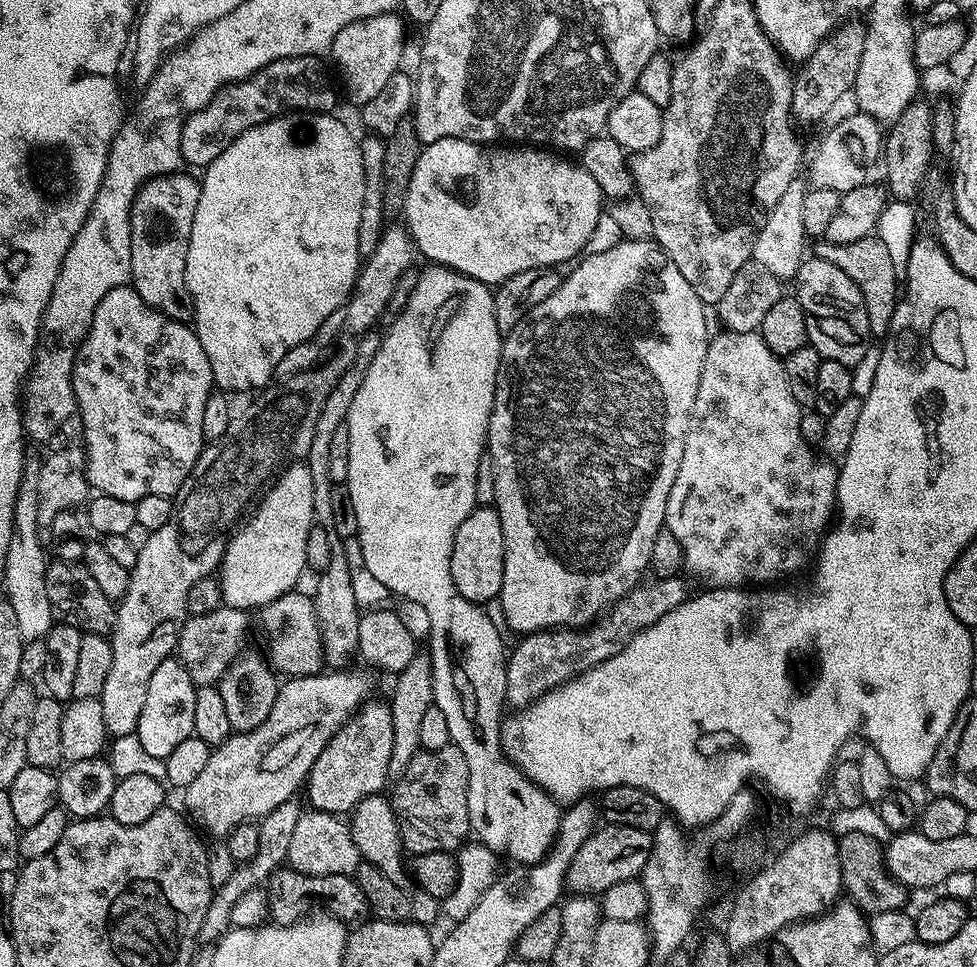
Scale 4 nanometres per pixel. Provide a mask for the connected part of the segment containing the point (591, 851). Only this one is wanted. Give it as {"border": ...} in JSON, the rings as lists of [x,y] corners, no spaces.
{"border":[[[604,824],[597,827],[586,842],[580,844],[577,852],[571,853],[566,864],[566,881],[576,896],[599,897],[614,882],[637,879],[643,873],[646,862],[652,853],[652,833],[634,830],[634,826]]]}

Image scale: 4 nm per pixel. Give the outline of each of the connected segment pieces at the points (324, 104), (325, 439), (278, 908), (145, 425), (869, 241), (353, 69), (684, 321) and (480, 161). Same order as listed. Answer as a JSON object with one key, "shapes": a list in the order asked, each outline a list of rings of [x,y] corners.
{"shapes":[[[[287,56],[262,66],[246,80],[235,80],[232,84],[219,88],[205,108],[199,112],[191,112],[184,120],[180,135],[181,161],[185,165],[193,164],[197,170],[203,170],[210,162],[214,162],[214,158],[218,158],[218,154],[222,154],[226,146],[230,146],[230,142],[234,142],[234,138],[238,138],[247,128],[252,128],[255,124],[273,120],[275,116],[289,112],[331,113],[335,109],[332,107],[336,104],[336,92],[332,89],[332,84],[328,81],[320,62],[315,56]]],[[[371,330],[364,333],[356,342],[357,350],[355,360],[351,368],[341,376],[336,386],[328,392],[326,402],[319,411],[318,420],[315,422],[314,437],[311,438],[311,444],[308,447],[308,455],[306,463],[311,472],[314,483],[314,516],[315,523],[322,526],[323,530],[334,526],[334,514],[331,510],[332,489],[334,487],[332,480],[329,478],[329,462],[330,462],[330,445],[334,433],[338,430],[338,426],[347,423],[350,410],[350,402],[354,402],[354,395],[358,392],[358,386],[362,384],[366,370],[370,368],[370,362],[373,361],[374,354],[381,345],[382,334],[379,331]]],[[[277,870],[268,877],[266,881],[266,891],[268,894],[268,920],[272,924],[290,926],[305,919],[309,915],[311,906],[315,900],[324,900],[324,904],[329,913],[337,920],[351,922],[359,921],[360,915],[368,912],[368,903],[358,886],[358,882],[352,876],[342,874],[302,874],[295,870]]],[[[131,286],[110,290],[106,294],[106,298],[102,298],[102,302],[98,302],[88,332],[76,353],[76,361],[72,367],[72,389],[76,399],[78,420],[80,416],[80,424],[84,427],[82,444],[87,456],[86,475],[89,485],[101,496],[122,498],[133,502],[142,499],[145,494],[175,497],[182,482],[186,482],[190,470],[196,465],[196,459],[206,447],[206,441],[202,434],[202,410],[206,407],[208,397],[214,391],[210,358],[206,358],[206,350],[202,350],[202,342],[197,338],[195,331],[185,321],[170,318],[158,309],[149,306]]],[[[873,234],[862,238],[858,242],[845,244],[830,244],[820,242],[814,249],[815,255],[821,256],[826,262],[834,262],[854,286],[862,294],[862,302],[866,306],[866,318],[870,318],[870,330],[873,337],[883,338],[888,335],[888,327],[894,318],[894,310],[898,303],[898,273],[894,270],[894,262],[890,262],[890,253],[886,251],[886,242],[882,242],[879,235]]],[[[383,12],[377,16],[368,16],[364,20],[350,22],[350,26],[338,30],[330,49],[330,56],[336,59],[336,68],[340,71],[340,80],[344,83],[345,90],[348,91],[350,103],[363,106],[370,102],[370,98],[374,98],[378,90],[382,90],[382,86],[386,86],[386,82],[390,82],[392,75],[401,67],[400,59],[404,56],[405,21],[400,21],[398,17],[399,15],[391,12]]],[[[624,238],[620,243],[614,245],[612,249],[602,250],[601,253],[592,252],[585,255],[576,266],[577,268],[569,276],[565,275],[561,279],[559,286],[554,290],[554,294],[550,294],[550,298],[538,302],[538,306],[534,306],[532,312],[527,312],[518,322],[518,326],[514,326],[514,330],[510,330],[503,337],[500,345],[500,376],[496,380],[496,397],[494,398],[492,413],[488,419],[486,452],[490,460],[492,456],[492,492],[496,495],[494,507],[498,518],[502,522],[502,538],[504,539],[504,569],[502,570],[502,590],[498,597],[498,605],[500,604],[501,610],[504,611],[505,622],[514,631],[520,632],[519,634],[552,630],[557,626],[587,625],[589,621],[599,617],[605,609],[615,604],[621,596],[627,596],[631,588],[641,583],[643,576],[640,575],[643,572],[647,573],[649,571],[648,563],[650,562],[650,550],[654,550],[654,538],[658,538],[658,534],[665,528],[664,515],[666,514],[666,502],[670,494],[670,486],[674,486],[674,478],[678,478],[678,466],[682,462],[684,441],[688,438],[688,417],[692,414],[694,398],[698,394],[698,382],[702,374],[702,366],[704,365],[710,339],[708,320],[704,317],[706,305],[698,298],[698,294],[694,294],[694,286],[690,286],[690,282],[686,282],[686,278],[682,278],[681,272],[678,271],[678,266],[674,266],[674,262],[670,262],[670,258],[660,249],[655,239],[631,240]]],[[[442,138],[433,144],[423,145],[418,158],[418,166],[414,166],[414,174],[410,178],[410,186],[404,199],[402,213],[403,219],[408,219],[406,231],[412,237],[415,251],[419,255],[421,252],[432,264],[442,264],[445,268],[453,268],[454,271],[466,274],[489,286],[501,284],[502,281],[514,274],[522,274],[522,270],[550,268],[561,266],[560,264],[566,263],[567,260],[573,259],[572,261],[575,261],[585,251],[583,248],[589,247],[595,234],[595,223],[598,222],[602,213],[602,207],[600,207],[602,193],[598,182],[594,182],[594,178],[590,178],[590,174],[584,169],[583,164],[579,162],[571,164],[570,161],[563,160],[563,158],[568,159],[555,151],[545,150],[540,146],[489,146],[458,138]]]]}

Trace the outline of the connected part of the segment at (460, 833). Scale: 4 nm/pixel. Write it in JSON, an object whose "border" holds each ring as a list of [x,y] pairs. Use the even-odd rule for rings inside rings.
{"border":[[[455,744],[442,746],[442,750],[416,752],[397,780],[400,781],[390,795],[390,803],[400,822],[400,840],[404,844],[405,853],[417,857],[435,852],[452,852],[469,839],[472,823],[468,813],[468,767],[466,754],[462,754],[462,750],[458,750]]]}

